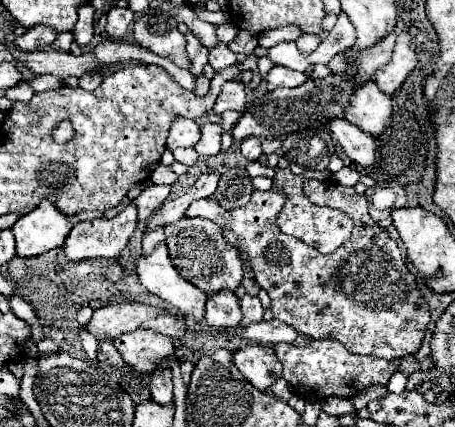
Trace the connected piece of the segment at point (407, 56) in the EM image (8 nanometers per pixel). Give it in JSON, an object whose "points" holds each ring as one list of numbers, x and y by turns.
{"points":[[399,32,397,44,393,50,393,58,387,66,383,66,375,74,375,84,379,86,381,92,391,96,395,90,401,88,401,84,413,72,417,62,419,60,417,60,417,48,413,44,413,38,407,32]]}

